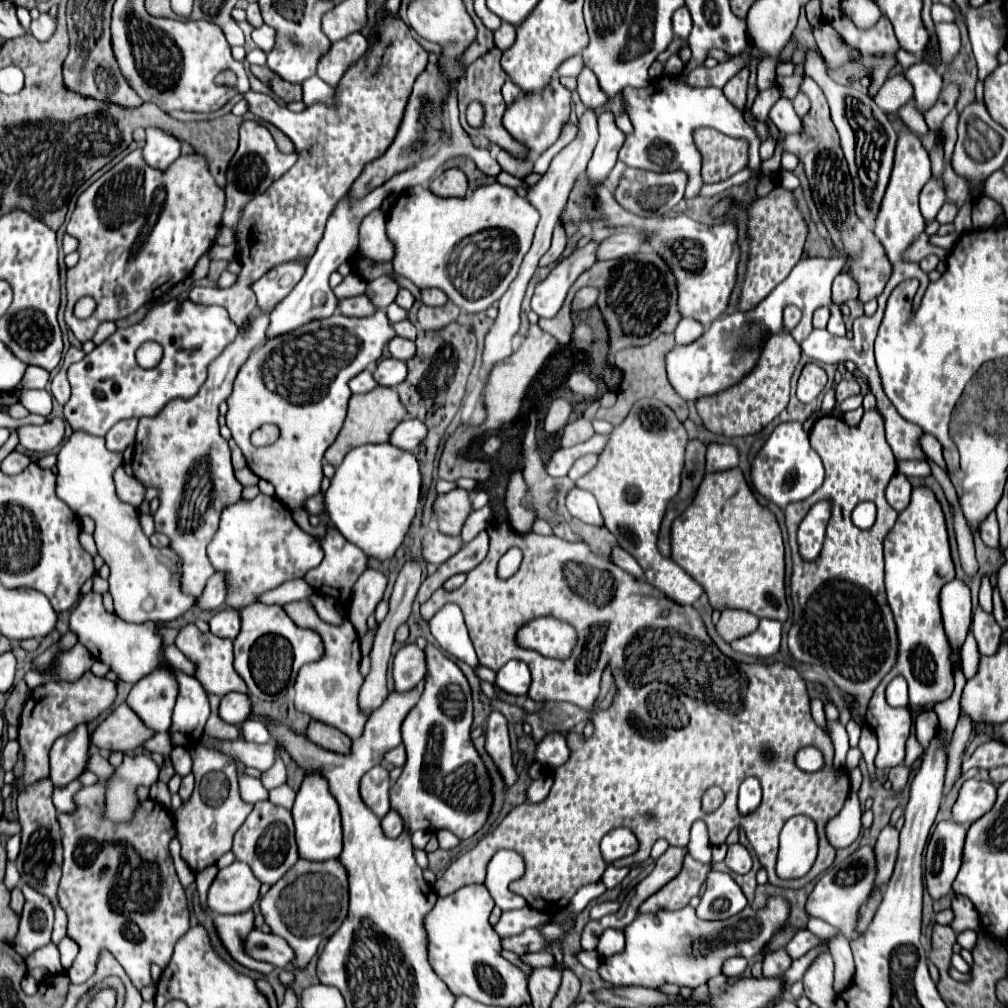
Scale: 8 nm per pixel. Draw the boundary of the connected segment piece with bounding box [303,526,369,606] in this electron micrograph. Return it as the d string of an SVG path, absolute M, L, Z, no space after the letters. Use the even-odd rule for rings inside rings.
M327 526L325 536L317 538L317 540L319 540L323 552L325 552L325 558L323 558L323 562L319 564L319 568L309 570L309 572L303 576L303 580L311 582L311 586L315 586L315 590L317 590L319 594L325 594L325 596L335 598L337 602L341 602L341 606L349 606L351 588L353 588L355 580L367 570L369 558L367 558L367 554L363 554L363 550L359 550L355 544L347 542L347 540L339 534L337 528L329 528L329 526Z

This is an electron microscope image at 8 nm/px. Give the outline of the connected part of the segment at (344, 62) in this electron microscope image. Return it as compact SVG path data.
M355 32L345 40L331 44L331 50L327 50L327 54L319 58L317 76L329 86L335 86L335 82L341 80L349 64L357 60L365 50L367 50L367 38L361 32Z

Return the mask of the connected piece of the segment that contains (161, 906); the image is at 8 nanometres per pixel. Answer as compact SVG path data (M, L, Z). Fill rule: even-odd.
M81 786L75 794L75 812L59 814L59 826L63 834L63 876L59 882L57 898L59 906L67 914L67 936L77 942L79 954L71 968L65 972L73 984L85 982L97 964L99 950L107 948L125 968L131 982L141 990L149 986L151 964L167 966L173 954L173 946L189 930L189 908L185 890L175 874L173 858L169 854L169 840L175 836L175 822L171 812L161 804L147 800L141 802L135 818L129 824L113 824L103 818L103 786Z

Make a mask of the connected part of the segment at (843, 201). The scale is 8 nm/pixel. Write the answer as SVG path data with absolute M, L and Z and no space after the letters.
M803 76L801 92L807 94L811 100L811 110L803 118L803 132L791 134L783 138L783 150L793 152L805 166L813 200L817 204L817 210L821 214L821 220L825 222L831 242L841 254L847 254L851 258L851 274L859 282L859 300L869 302L871 298L879 296L891 278L891 262L883 250L883 246L877 242L875 234L855 216L853 210L853 182L847 170L847 162L843 158L841 146L839 146L839 134L831 122L829 106L825 100L825 94L819 90L817 82L809 76Z

